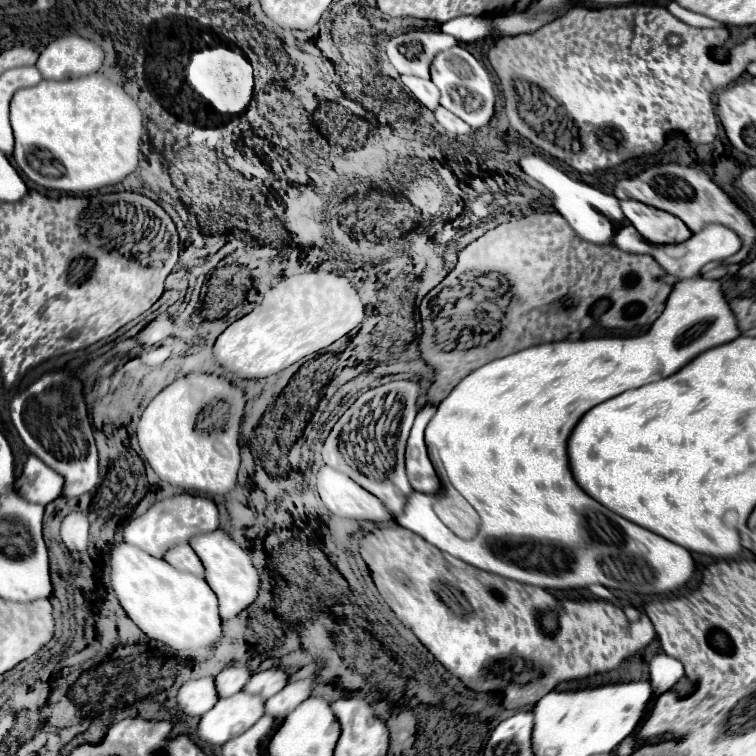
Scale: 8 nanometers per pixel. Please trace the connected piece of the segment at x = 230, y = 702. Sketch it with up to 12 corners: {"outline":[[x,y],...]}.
{"outline":[[238,692],[200,718],[198,738],[222,746],[252,728],[264,698]]}

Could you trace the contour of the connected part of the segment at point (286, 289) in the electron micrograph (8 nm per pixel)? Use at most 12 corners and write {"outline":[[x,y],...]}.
{"outline":[[346,276],[284,278],[214,344],[266,378],[364,320]]}

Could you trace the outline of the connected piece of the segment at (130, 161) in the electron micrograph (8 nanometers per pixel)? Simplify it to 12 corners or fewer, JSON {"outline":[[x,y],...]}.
{"outline":[[98,72],[10,104],[16,164],[80,194],[138,168],[142,112]]}

